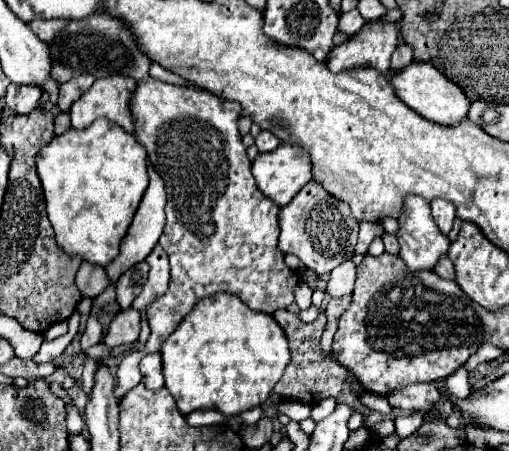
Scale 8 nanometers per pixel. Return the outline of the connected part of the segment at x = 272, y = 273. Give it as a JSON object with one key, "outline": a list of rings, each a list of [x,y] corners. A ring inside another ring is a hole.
{"outline":[[[148,78],[138,84],[136,94],[132,96],[132,110],[132,114],[136,114],[136,138],[146,146],[148,160],[164,178],[168,192],[166,226],[158,244],[170,258],[170,286],[166,294],[152,302],[146,310],[150,338],[144,352],[160,352],[164,340],[176,330],[180,320],[184,320],[184,316],[190,314],[202,298],[220,292],[236,294],[246,306],[264,314],[288,308],[294,302],[294,288],[300,284],[300,278],[298,272],[284,262],[284,254],[278,250],[280,208],[260,194],[252,178],[246,146],[242,144],[242,136],[238,132],[242,106],[196,86],[182,88]],[[210,198],[218,198],[212,212]]]}

